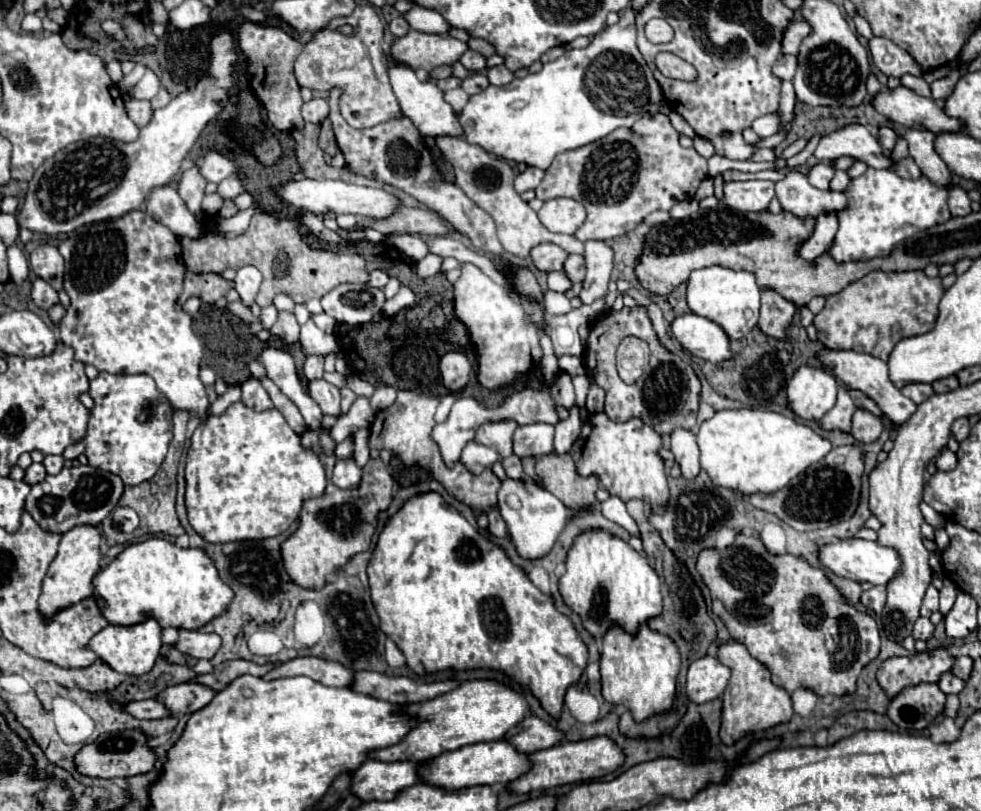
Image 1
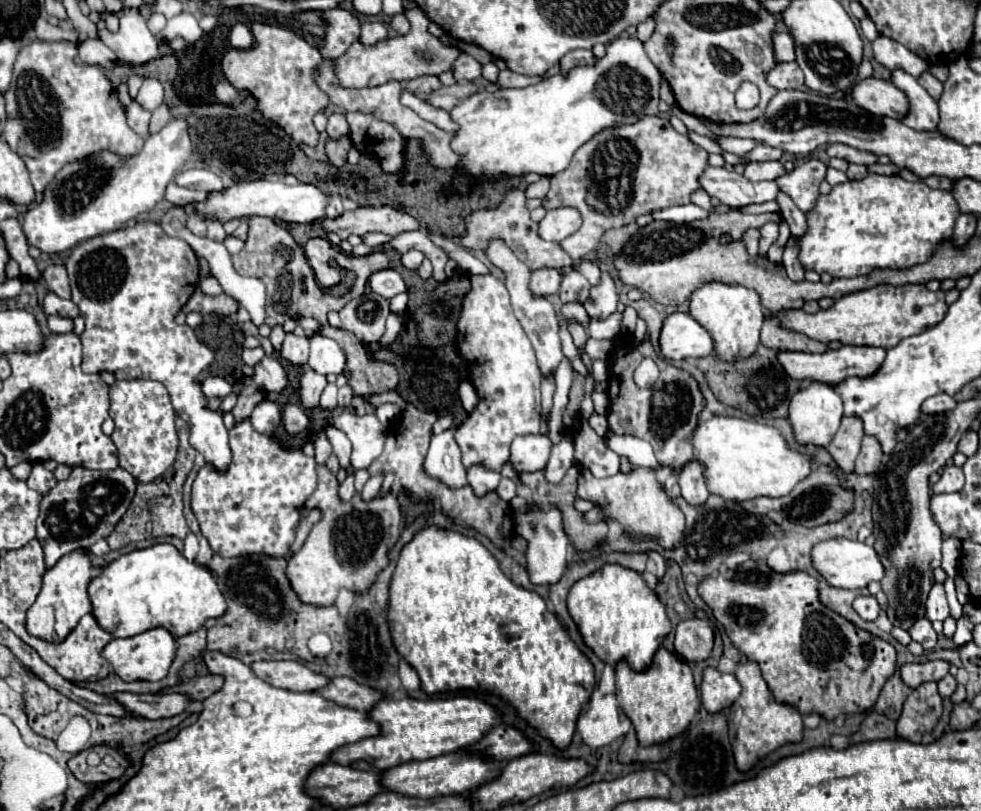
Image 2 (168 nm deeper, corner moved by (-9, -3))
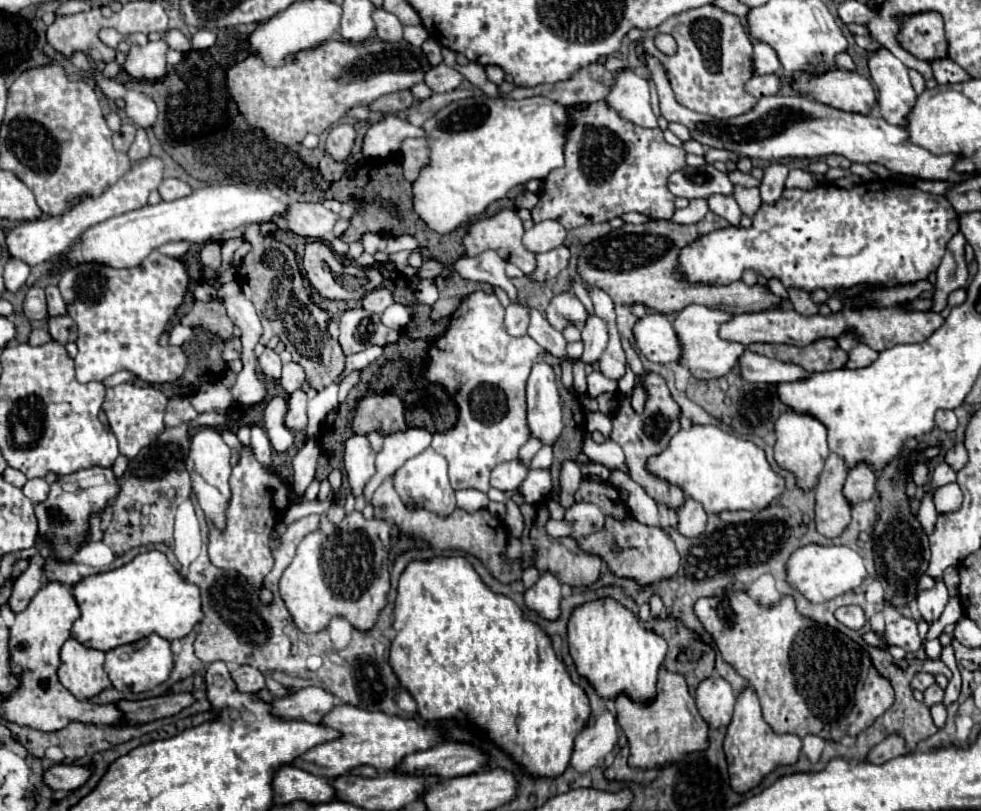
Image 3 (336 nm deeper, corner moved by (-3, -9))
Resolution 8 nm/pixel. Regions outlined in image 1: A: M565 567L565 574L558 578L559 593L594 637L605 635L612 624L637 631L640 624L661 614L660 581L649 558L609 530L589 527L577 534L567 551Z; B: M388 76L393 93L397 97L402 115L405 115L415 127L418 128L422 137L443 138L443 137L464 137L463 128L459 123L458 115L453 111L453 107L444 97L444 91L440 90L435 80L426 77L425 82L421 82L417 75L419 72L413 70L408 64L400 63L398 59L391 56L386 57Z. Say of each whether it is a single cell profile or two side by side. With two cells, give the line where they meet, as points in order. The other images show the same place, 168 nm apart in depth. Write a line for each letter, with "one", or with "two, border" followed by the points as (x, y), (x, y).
A: one
B: one

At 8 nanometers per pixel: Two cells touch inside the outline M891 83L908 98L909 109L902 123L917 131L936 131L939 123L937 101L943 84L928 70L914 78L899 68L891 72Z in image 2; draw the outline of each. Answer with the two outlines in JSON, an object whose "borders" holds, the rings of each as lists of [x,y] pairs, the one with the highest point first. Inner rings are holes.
{"borders":[[[[903,69],[891,72],[891,83],[906,94],[909,109],[902,123],[917,131],[936,131],[939,123],[939,107],[928,91]]],[[[924,71],[920,77],[917,77],[917,81],[935,101],[938,101],[942,95],[943,84],[930,71]]]]}

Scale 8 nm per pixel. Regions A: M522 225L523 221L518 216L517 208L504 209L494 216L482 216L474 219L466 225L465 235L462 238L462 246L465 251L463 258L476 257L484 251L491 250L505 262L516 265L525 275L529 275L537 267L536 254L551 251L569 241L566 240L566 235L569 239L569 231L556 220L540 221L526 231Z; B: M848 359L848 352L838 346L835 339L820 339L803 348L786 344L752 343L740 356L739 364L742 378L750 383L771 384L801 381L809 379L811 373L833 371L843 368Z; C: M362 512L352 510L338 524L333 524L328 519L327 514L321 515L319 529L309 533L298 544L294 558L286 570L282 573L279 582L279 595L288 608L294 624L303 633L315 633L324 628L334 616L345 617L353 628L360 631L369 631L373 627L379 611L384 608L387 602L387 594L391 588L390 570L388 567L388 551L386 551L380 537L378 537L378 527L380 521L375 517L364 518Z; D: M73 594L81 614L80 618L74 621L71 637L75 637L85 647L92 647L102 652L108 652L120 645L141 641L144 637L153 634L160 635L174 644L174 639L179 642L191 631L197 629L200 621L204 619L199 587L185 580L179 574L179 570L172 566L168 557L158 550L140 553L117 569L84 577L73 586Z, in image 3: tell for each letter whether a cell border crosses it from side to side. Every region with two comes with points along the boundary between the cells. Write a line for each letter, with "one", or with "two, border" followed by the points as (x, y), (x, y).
A: two, border (525, 231), (521, 242), (536, 253)
B: two, border (747, 350), (779, 358), (786, 362), (795, 362), (811, 372)
C: one
D: one

